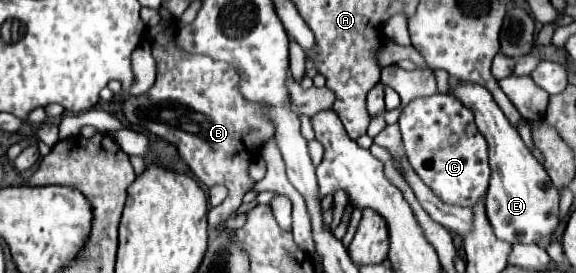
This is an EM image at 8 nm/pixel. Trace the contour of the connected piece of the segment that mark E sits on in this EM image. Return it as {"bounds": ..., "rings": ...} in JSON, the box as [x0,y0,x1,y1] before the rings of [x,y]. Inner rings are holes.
{"bounds":[452,79,560,243],"rings":[[[452,79],[452,95],[458,97],[476,117],[480,133],[486,137],[490,153],[490,189],[486,193],[486,215],[498,239],[508,243],[534,243],[542,235],[550,235],[558,227],[560,195],[552,185],[542,163],[532,155],[516,127],[506,121],[506,115],[496,105],[490,91],[474,81]]]}

